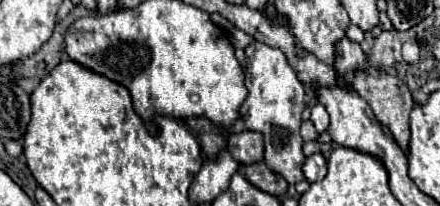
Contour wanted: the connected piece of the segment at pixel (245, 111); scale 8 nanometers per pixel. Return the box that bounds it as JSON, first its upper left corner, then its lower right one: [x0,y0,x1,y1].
[240,41,306,183]

